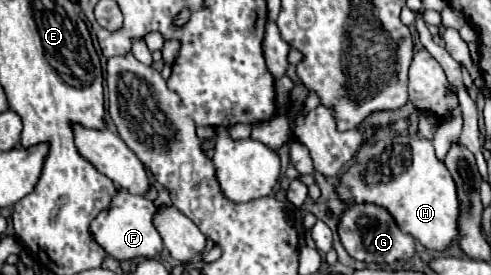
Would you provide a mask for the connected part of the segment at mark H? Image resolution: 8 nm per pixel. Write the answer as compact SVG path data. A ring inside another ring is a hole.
M392 135L392 137L376 141L372 147L360 151L358 161L354 165L350 165L350 169L342 175L342 181L336 187L336 191L338 191L340 199L344 199L344 201L348 201L348 197L354 195L354 201L384 205L392 213L392 217L398 221L398 227L404 233L410 233L426 249L444 251L452 243L456 243L460 237L458 189L456 189L456 183L454 183L452 175L448 173L444 161L440 161L436 157L432 141L426 141L420 137L410 137L410 135Z

